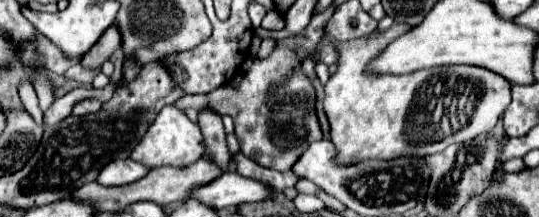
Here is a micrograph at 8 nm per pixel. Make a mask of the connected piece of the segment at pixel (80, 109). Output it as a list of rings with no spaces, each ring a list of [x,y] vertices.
[[[82,99],[74,105],[72,113],[74,115],[86,115],[86,113],[96,113],[102,107],[102,103],[98,99]]]

